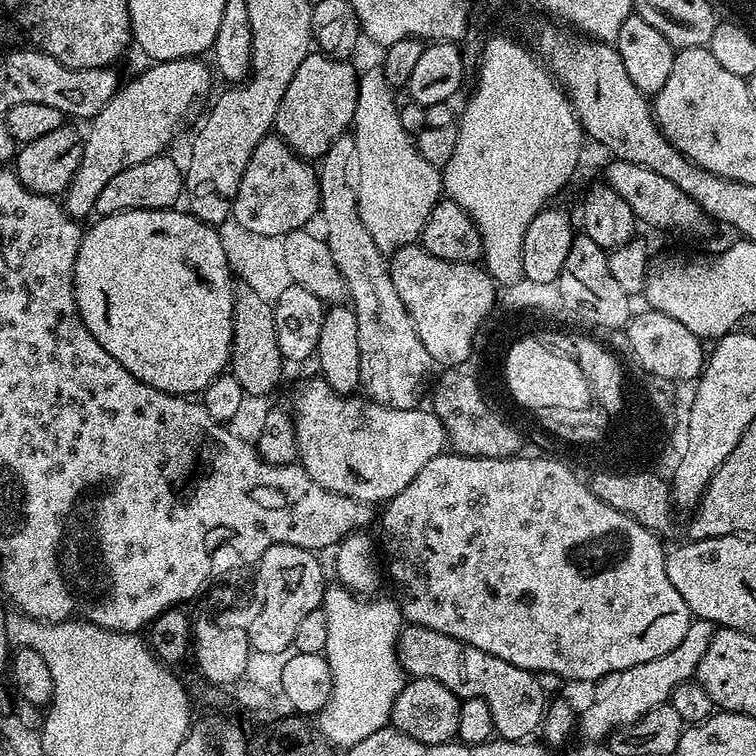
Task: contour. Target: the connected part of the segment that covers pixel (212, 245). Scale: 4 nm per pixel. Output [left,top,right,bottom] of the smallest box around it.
[72,207,234,397]

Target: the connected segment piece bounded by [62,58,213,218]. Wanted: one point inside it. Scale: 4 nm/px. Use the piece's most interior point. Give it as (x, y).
(140, 119)

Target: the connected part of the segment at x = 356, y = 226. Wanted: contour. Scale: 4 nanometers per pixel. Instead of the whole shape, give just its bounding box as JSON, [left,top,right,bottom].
[318,135,432,409]

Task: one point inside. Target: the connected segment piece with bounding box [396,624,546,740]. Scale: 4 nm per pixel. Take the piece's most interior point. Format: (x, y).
(517, 704)

